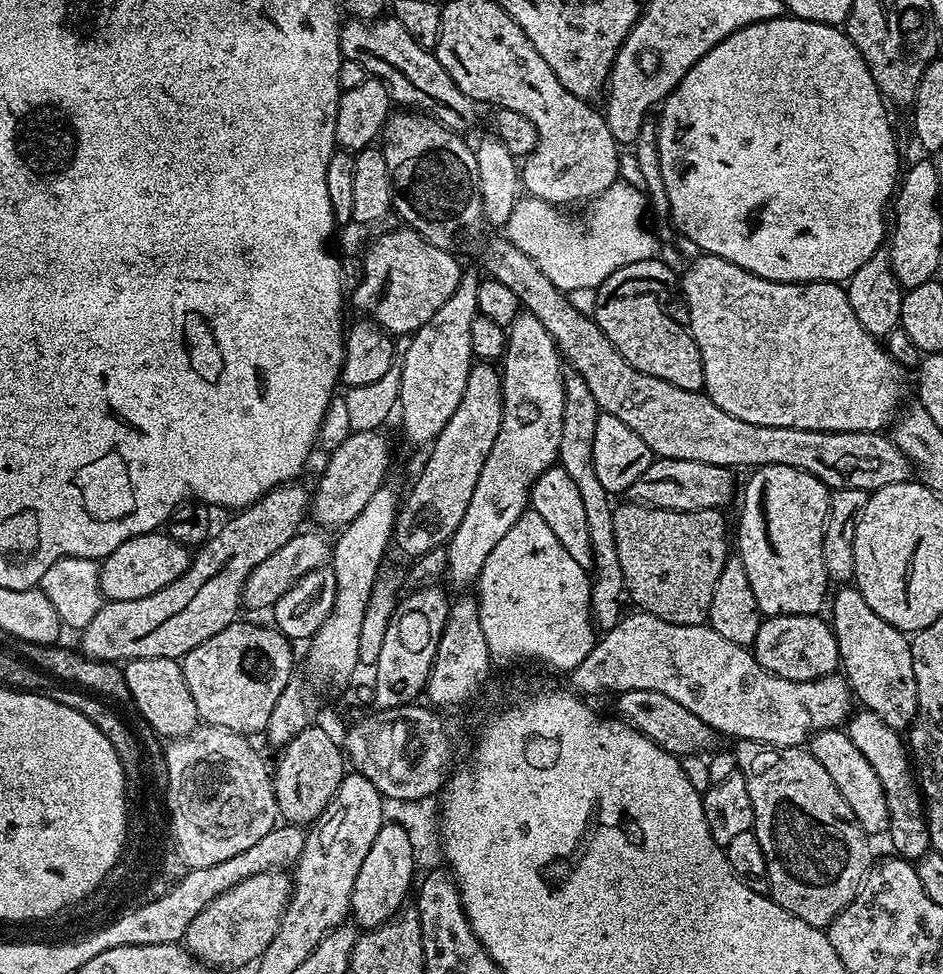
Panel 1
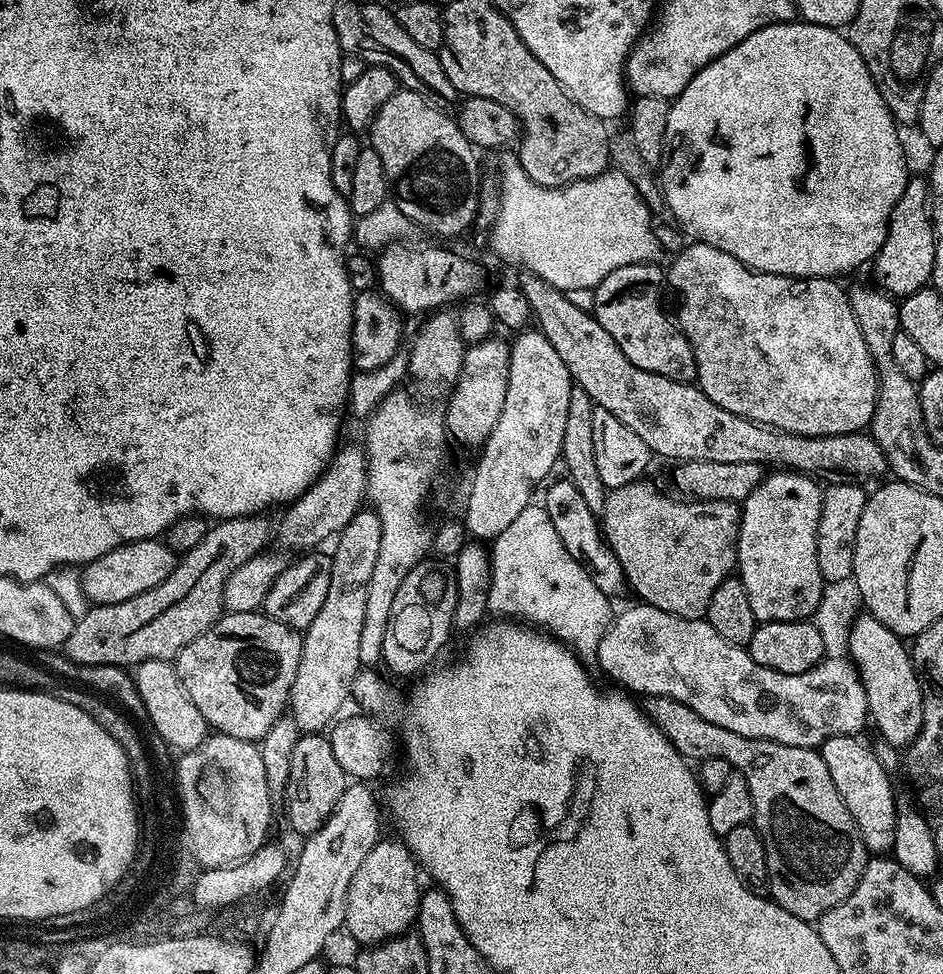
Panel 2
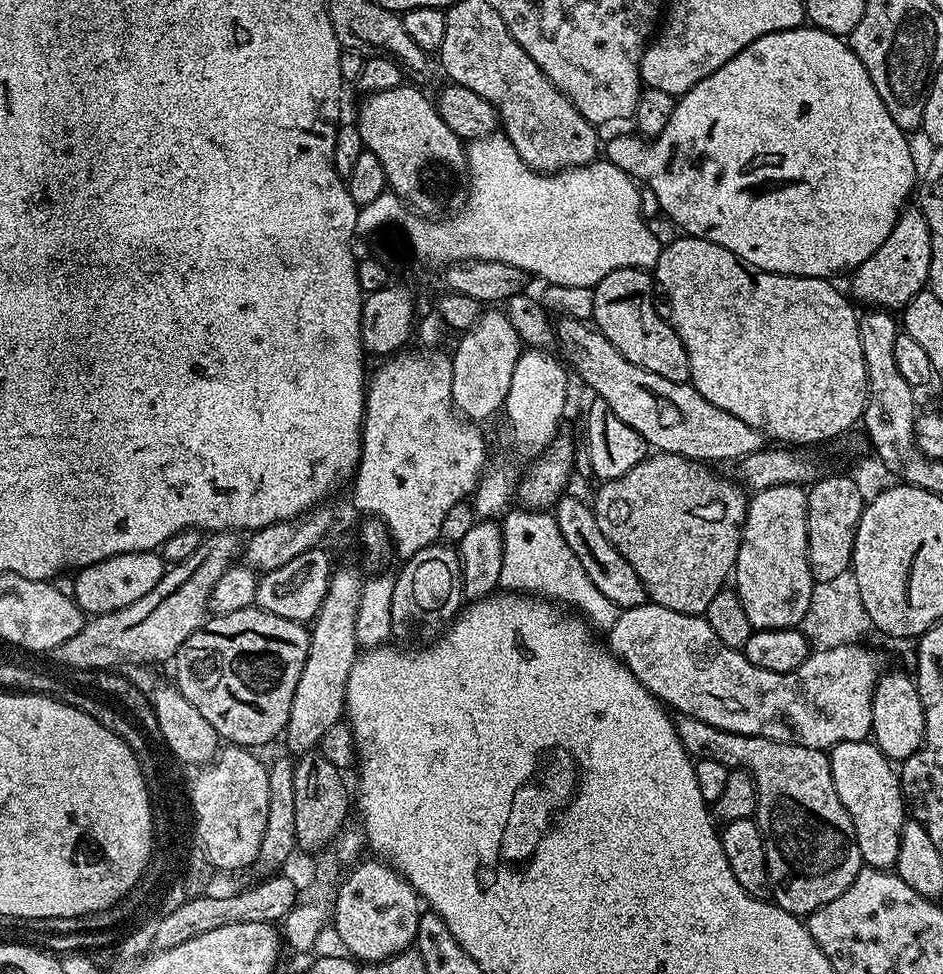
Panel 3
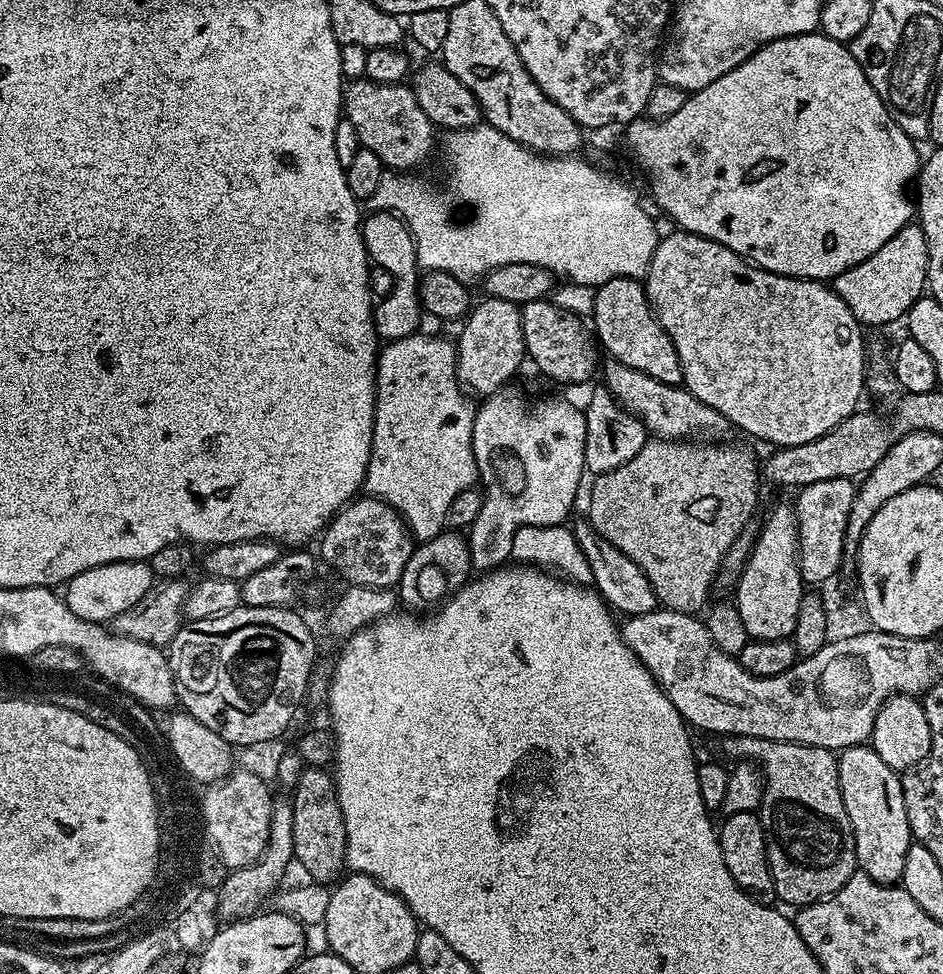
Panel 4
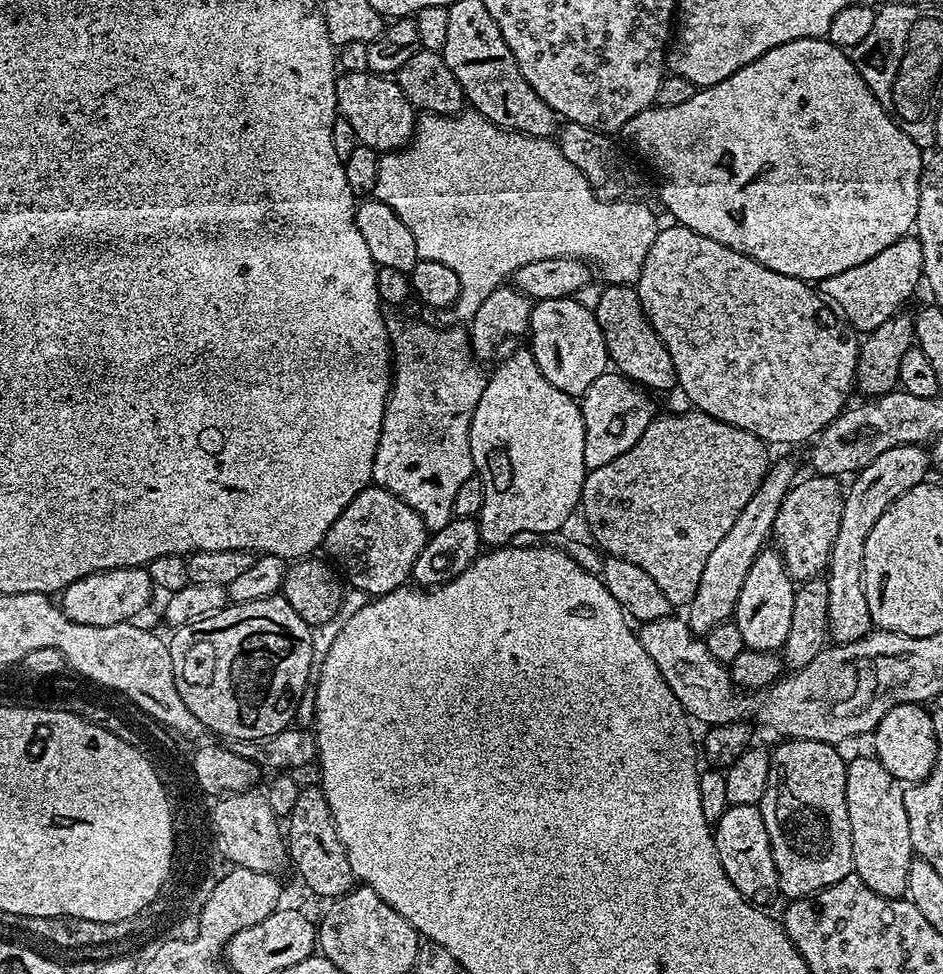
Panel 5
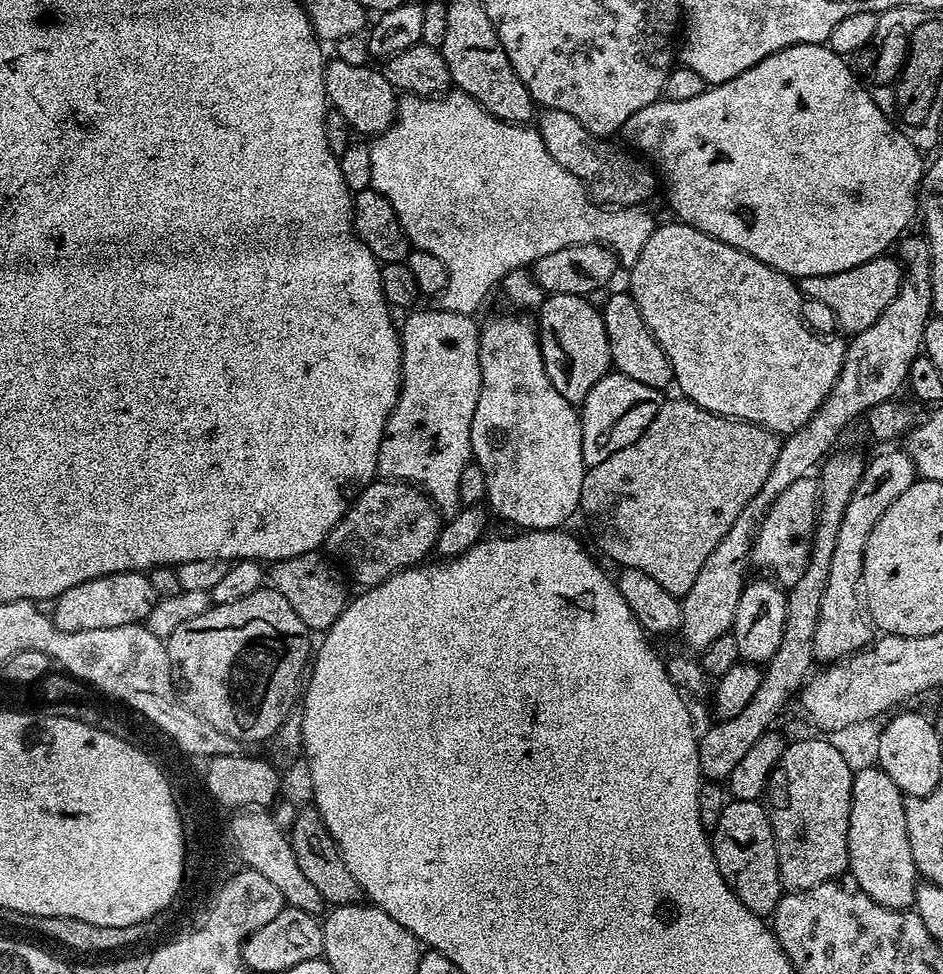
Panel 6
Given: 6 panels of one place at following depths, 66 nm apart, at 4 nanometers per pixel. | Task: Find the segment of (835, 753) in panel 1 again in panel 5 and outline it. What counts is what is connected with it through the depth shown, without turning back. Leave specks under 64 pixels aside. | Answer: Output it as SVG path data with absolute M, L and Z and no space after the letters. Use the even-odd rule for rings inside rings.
M875 755L856 756L847 761L846 810L850 814L850 838L854 846L854 875L862 878L874 894L891 900L908 891L906 874L914 859L910 842L910 822L906 822L905 785L882 766Z

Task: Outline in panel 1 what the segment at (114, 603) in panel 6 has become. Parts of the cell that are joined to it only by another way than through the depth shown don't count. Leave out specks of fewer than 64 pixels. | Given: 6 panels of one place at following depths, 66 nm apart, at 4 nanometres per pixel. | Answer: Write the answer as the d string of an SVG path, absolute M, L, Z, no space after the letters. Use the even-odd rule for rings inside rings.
M163 531L147 532L122 542L118 550L99 561L100 588L108 600L130 602L130 598L146 598L146 594L154 594L162 590L162 586L170 586L170 582L188 569L189 563L189 549L174 542Z

